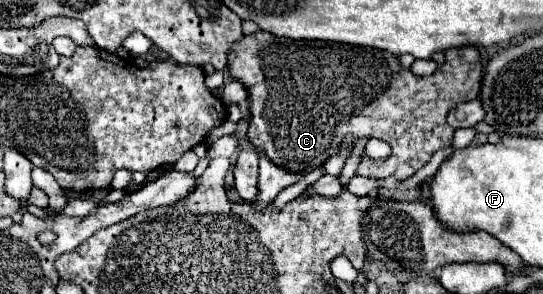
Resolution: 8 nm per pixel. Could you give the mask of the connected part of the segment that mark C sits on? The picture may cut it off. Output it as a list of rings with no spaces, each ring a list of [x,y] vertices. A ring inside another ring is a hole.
[[[255,32],[243,36],[231,50],[229,56],[229,72],[233,78],[241,80],[249,92],[251,100],[251,122],[249,122],[249,138],[255,148],[263,150],[275,164],[283,164],[283,168],[303,170],[321,166],[331,154],[337,152],[341,144],[355,142],[361,136],[389,140],[391,156],[387,160],[369,160],[363,156],[363,164],[357,174],[367,178],[387,178],[397,176],[405,180],[421,170],[431,156],[451,146],[453,132],[447,124],[447,114],[457,104],[471,102],[479,94],[481,86],[481,58],[475,48],[451,48],[445,52],[449,64],[449,74],[445,66],[437,68],[433,76],[415,78],[409,70],[399,66],[397,56],[391,56],[383,50],[361,48],[337,42],[315,42],[315,40],[289,40],[279,38],[269,32]]]

